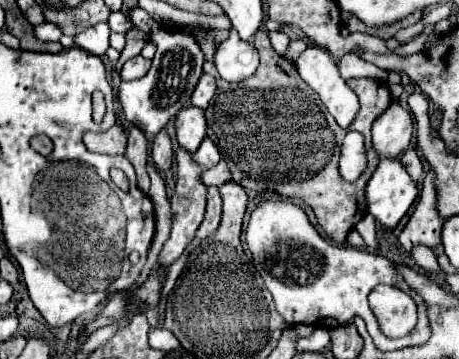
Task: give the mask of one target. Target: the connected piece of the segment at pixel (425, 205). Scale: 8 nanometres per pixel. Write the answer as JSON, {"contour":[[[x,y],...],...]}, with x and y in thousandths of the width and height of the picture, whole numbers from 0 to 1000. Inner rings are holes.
{"contour":[[[935,476],[922,504],[904,588],[869,655],[869,682],[887,705],[895,705],[908,682],[948,694],[961,682],[961,632],[965,604],[956,604],[956,588],[948,582],[948,482]]]}

